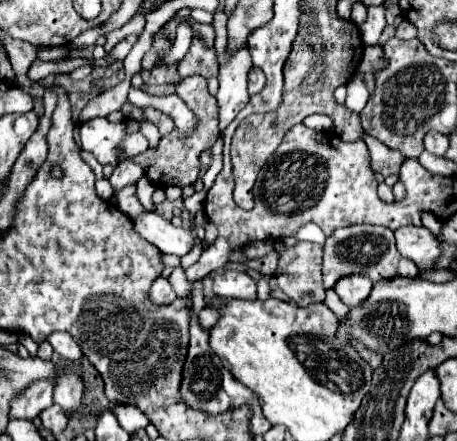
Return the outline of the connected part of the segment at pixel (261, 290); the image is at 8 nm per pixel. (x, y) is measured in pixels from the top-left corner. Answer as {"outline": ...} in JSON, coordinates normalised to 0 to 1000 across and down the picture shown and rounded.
{"outline":[[[549,610],[540,612],[540,621],[562,637],[562,676],[573,683],[591,676],[589,630]]]}

